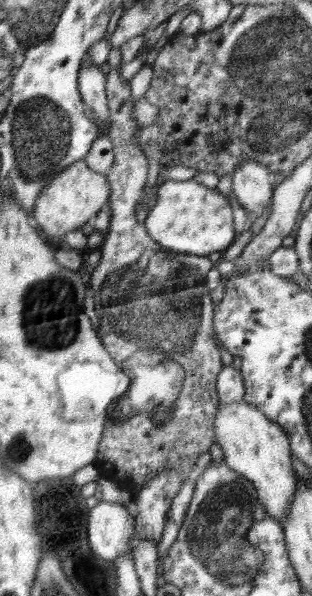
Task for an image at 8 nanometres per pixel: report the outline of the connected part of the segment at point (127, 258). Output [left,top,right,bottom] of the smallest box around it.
[88,66,222,488]

